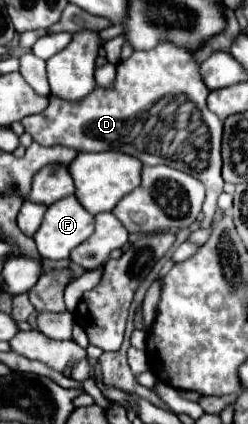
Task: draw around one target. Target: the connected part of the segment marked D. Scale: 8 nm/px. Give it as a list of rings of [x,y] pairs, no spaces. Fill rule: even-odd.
[[[162,39],[154,49],[134,51],[126,61],[120,61],[116,67],[116,79],[110,87],[96,85],[82,101],[66,101],[50,95],[48,107],[38,115],[22,119],[22,125],[40,145],[64,145],[74,149],[70,141],[76,141],[78,153],[120,151],[140,159],[144,165],[170,165],[196,177],[206,187],[206,201],[202,207],[202,227],[206,227],[214,217],[216,199],[224,187],[220,175],[222,121],[206,107],[208,93],[210,89],[202,83],[200,63],[196,63],[194,51]],[[166,95],[186,95],[200,113],[200,117],[188,121],[188,131],[180,129],[180,135],[176,135],[178,129],[172,129],[170,135],[170,129],[164,125],[166,121],[134,121],[148,117],[148,111]]]

